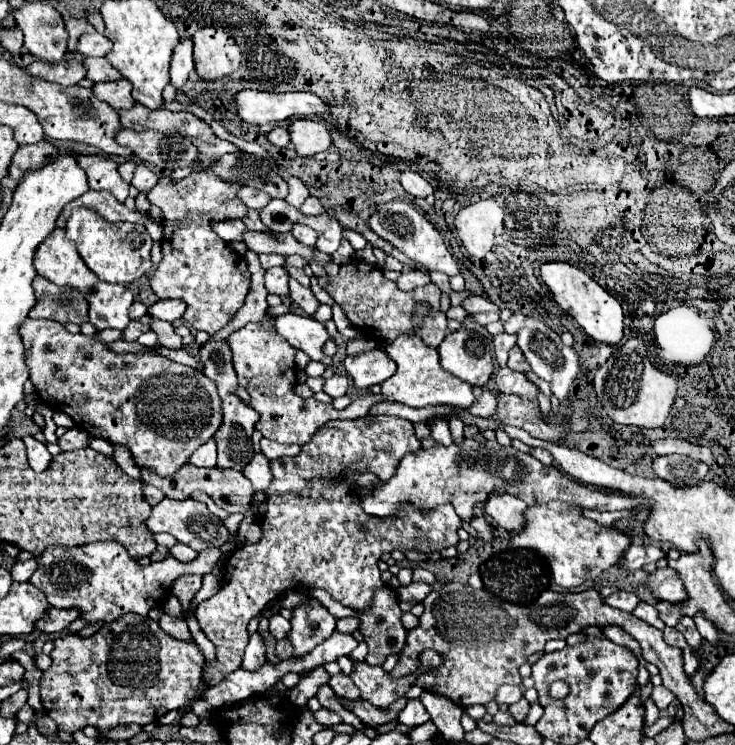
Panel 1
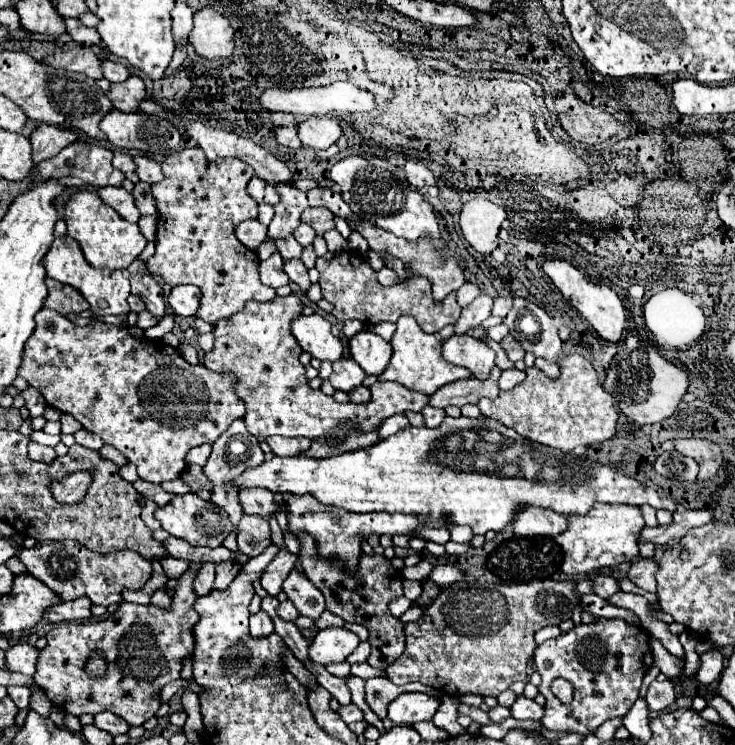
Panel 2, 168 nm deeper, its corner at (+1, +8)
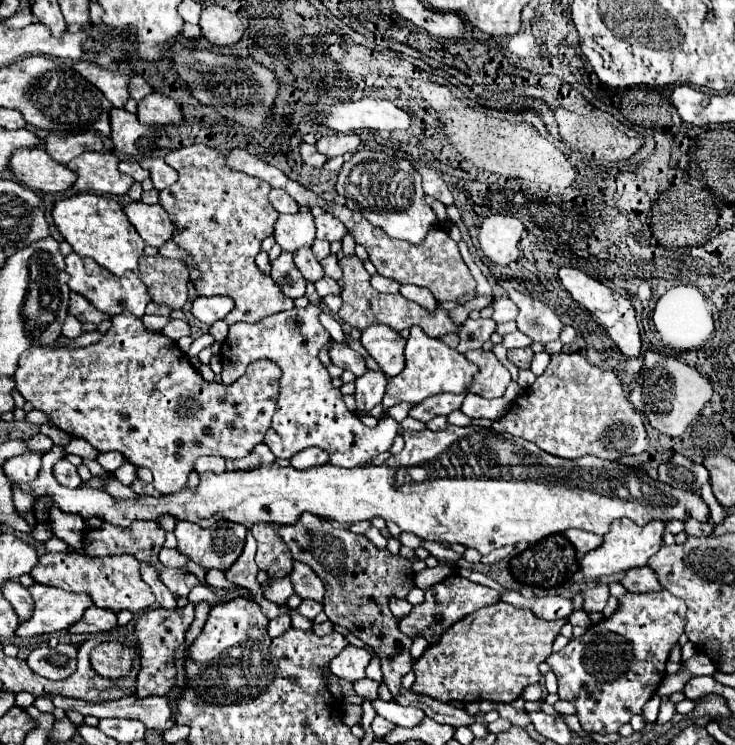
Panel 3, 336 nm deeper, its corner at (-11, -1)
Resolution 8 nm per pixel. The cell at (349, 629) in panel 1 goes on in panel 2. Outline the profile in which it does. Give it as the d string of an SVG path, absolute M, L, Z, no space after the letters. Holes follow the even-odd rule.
M328 610L324 612L324 616L320 616L320 620L316 620L316 626L322 630L322 628L328 628L328 626L344 626L346 622L340 618L340 616L336 616L336 614L330 614Z

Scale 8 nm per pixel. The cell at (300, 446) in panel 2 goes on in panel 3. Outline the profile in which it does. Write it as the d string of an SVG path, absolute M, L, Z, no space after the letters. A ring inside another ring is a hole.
M308 447L308 449L296 453L290 459L292 467L296 467L296 469L308 469L308 467L314 467L314 465L324 465L328 461L330 461L328 453L324 449L320 449L320 447Z

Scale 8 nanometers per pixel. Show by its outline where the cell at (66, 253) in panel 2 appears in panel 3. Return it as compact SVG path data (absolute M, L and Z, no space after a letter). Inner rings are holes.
M70 253L66 257L66 273L70 275L70 281L68 281L70 289L76 291L78 295L86 297L96 309L108 313L110 317L122 313L122 311L130 311L136 317L142 317L146 305L152 301L152 297L148 295L148 287L140 281L140 277L134 271L128 271L128 275L124 275L124 277L116 277L110 271L106 271L104 267L96 265L96 261Z

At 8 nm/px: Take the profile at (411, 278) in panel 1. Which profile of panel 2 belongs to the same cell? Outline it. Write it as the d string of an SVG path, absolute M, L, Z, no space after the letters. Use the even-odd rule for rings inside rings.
M382 268L380 272L376 272L376 276L378 276L380 284L384 284L384 286L398 284L398 274L394 270L390 270L390 268Z

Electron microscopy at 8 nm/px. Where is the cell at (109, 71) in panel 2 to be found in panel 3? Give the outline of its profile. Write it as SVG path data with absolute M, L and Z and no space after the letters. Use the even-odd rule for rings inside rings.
M136 75L136 77L132 77L130 79L130 97L132 99L136 99L136 101L142 101L146 95L150 95L152 93L152 87L140 77L140 75Z

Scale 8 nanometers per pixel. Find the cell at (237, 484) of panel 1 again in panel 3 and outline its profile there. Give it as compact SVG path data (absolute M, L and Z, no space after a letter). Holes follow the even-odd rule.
M304 513L304 517L300 517L296 525L284 525L284 529L278 529L278 533L292 551L292 557L304 561L322 579L326 589L324 611L328 619L334 625L346 627L352 635L370 645L370 649L380 657L384 683L392 691L396 703L420 707L426 713L426 717L454 727L468 727L476 721L476 717L468 717L464 709L452 707L432 697L418 695L412 689L402 687L402 677L408 671L412 671L412 641L408 641L408 637L400 633L400 629L396 629L398 619L392 615L388 599L390 595L404 599L408 591L414 587L414 571L410 559L392 555L388 549L378 549L364 535L350 533L346 525L334 521L320 521L310 513Z

